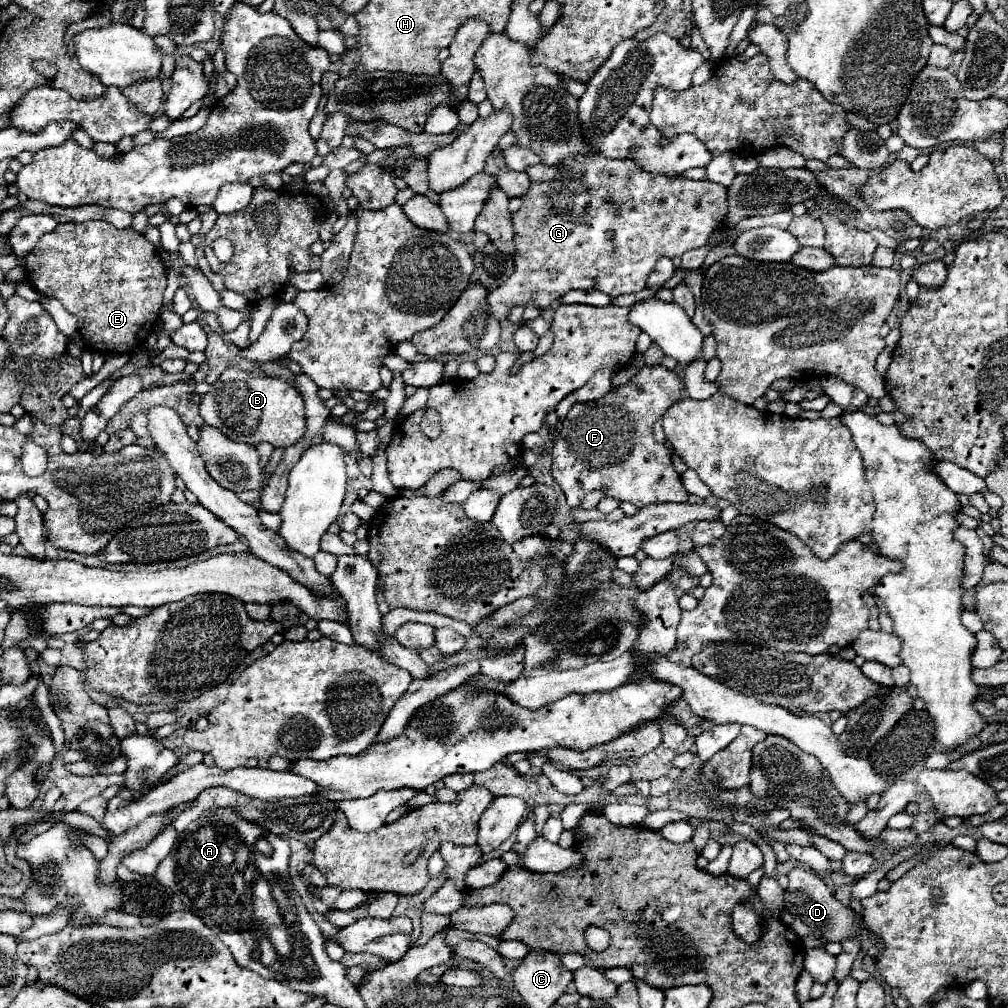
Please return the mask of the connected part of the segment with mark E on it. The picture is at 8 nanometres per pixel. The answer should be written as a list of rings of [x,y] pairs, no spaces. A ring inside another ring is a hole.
[[[105,221],[61,223],[55,231],[45,233],[37,241],[35,249],[25,257],[25,277],[35,291],[45,297],[55,297],[71,315],[77,317],[77,333],[85,341],[85,349],[101,355],[129,355],[145,345],[149,333],[159,321],[163,291],[167,287],[167,269],[155,245],[131,227],[117,229]]]

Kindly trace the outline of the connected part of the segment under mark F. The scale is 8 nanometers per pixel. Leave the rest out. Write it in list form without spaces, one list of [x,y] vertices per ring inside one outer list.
[[[645,365],[639,375],[635,375],[627,385],[617,391],[607,393],[605,397],[591,403],[577,403],[569,411],[565,423],[559,431],[559,441],[553,447],[553,469],[551,475],[563,489],[569,507],[579,507],[581,499],[593,489],[609,487],[609,495],[627,503],[633,503],[637,509],[643,509],[653,503],[685,503],[689,493],[685,491],[679,473],[671,467],[669,449],[655,441],[653,423],[663,417],[663,413],[679,401],[683,391],[683,381],[675,371],[669,371],[661,365]]]

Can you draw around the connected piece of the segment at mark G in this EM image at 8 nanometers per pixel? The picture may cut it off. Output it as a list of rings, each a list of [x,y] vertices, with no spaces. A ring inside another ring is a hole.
[[[597,153],[597,155],[577,155],[577,157],[567,157],[565,161],[561,161],[559,165],[555,167],[547,167],[547,165],[533,165],[527,169],[527,175],[531,179],[531,189],[521,197],[521,209],[517,213],[513,213],[513,225],[515,225],[515,247],[517,247],[517,255],[513,257],[513,263],[515,263],[515,273],[505,281],[505,285],[497,287],[489,297],[487,297],[487,303],[495,315],[497,321],[503,321],[511,309],[511,305],[521,305],[521,307],[527,307],[527,305],[533,305],[533,307],[539,307],[541,311],[549,309],[555,301],[559,301],[561,295],[565,295],[567,291],[573,291],[573,289],[585,289],[585,291],[601,291],[601,293],[609,293],[613,297],[619,297],[623,293],[635,293],[635,291],[641,291],[645,287],[645,281],[647,281],[647,275],[653,271],[655,263],[659,257],[681,257],[685,251],[691,251],[691,249],[699,249],[703,247],[713,229],[715,227],[723,227],[725,225],[725,215],[729,211],[729,205],[727,205],[727,187],[719,185],[719,183],[711,183],[711,181],[691,181],[691,179],[685,179],[685,177],[657,177],[657,175],[651,175],[651,173],[645,173],[637,163],[629,161],[629,159],[607,159],[605,155]]]

